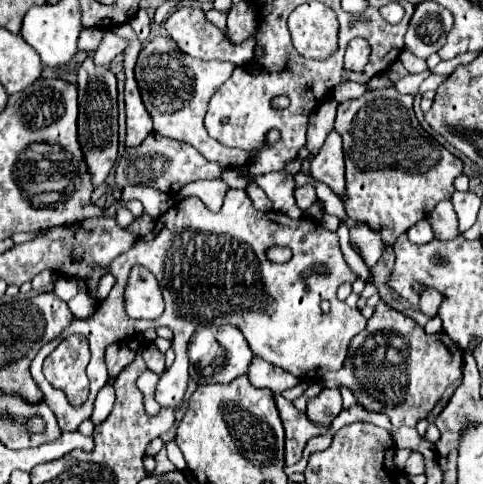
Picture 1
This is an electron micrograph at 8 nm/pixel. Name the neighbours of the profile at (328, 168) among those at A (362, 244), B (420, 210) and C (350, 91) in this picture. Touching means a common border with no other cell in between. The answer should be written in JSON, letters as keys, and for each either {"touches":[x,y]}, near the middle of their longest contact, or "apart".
{"A":"apart","B":{"touches":[343,161]},"C":"apart"}

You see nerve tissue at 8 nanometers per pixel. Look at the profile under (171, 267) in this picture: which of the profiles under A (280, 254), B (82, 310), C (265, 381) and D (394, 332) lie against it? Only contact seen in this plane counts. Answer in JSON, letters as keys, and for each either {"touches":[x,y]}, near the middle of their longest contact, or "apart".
{"A":{"touches":[277,261]},"B":{"touches":[89,315]},"C":{"touches":[277,365]},"D":{"touches":[346,352]}}

